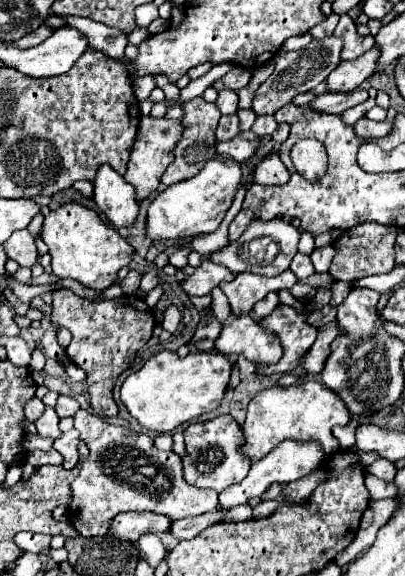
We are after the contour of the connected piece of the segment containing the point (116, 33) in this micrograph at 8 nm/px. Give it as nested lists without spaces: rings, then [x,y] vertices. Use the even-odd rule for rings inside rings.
[[[67,17],[67,21],[89,39],[89,47],[123,63],[123,53],[127,47],[127,35],[123,31],[81,17]]]

